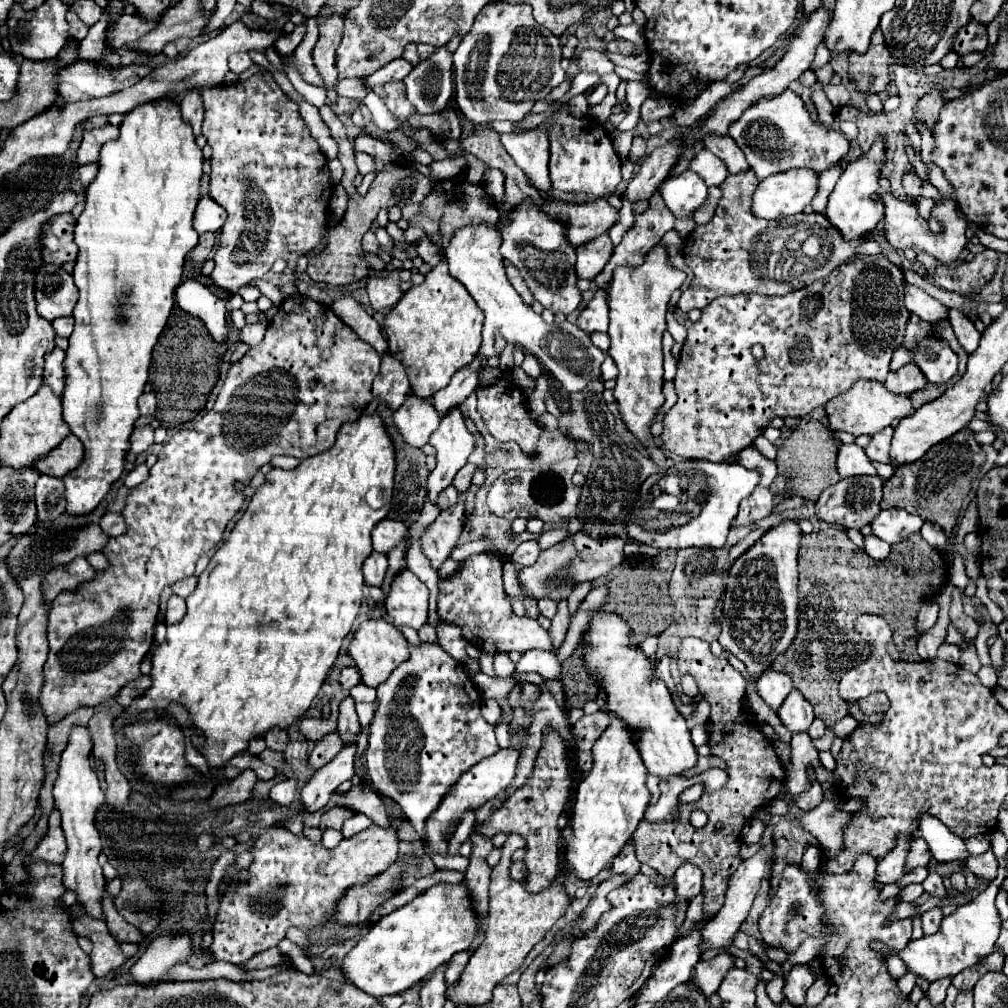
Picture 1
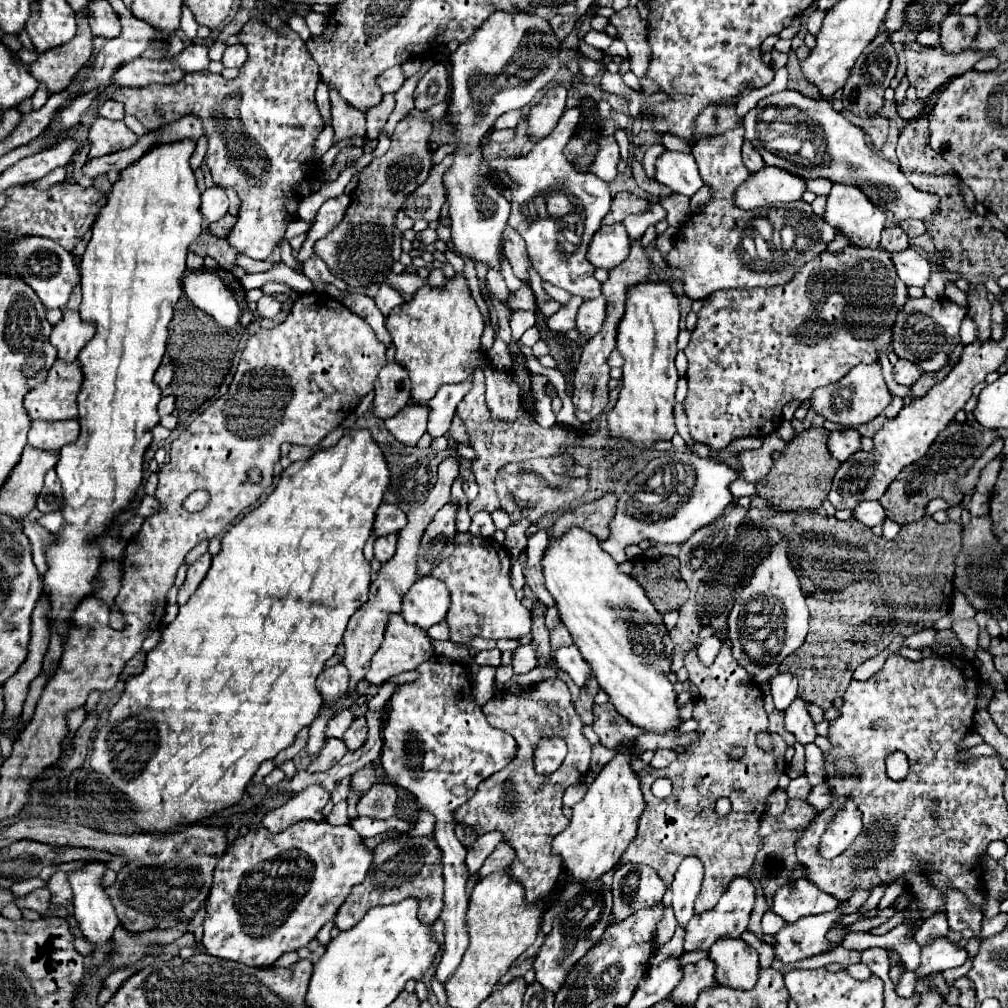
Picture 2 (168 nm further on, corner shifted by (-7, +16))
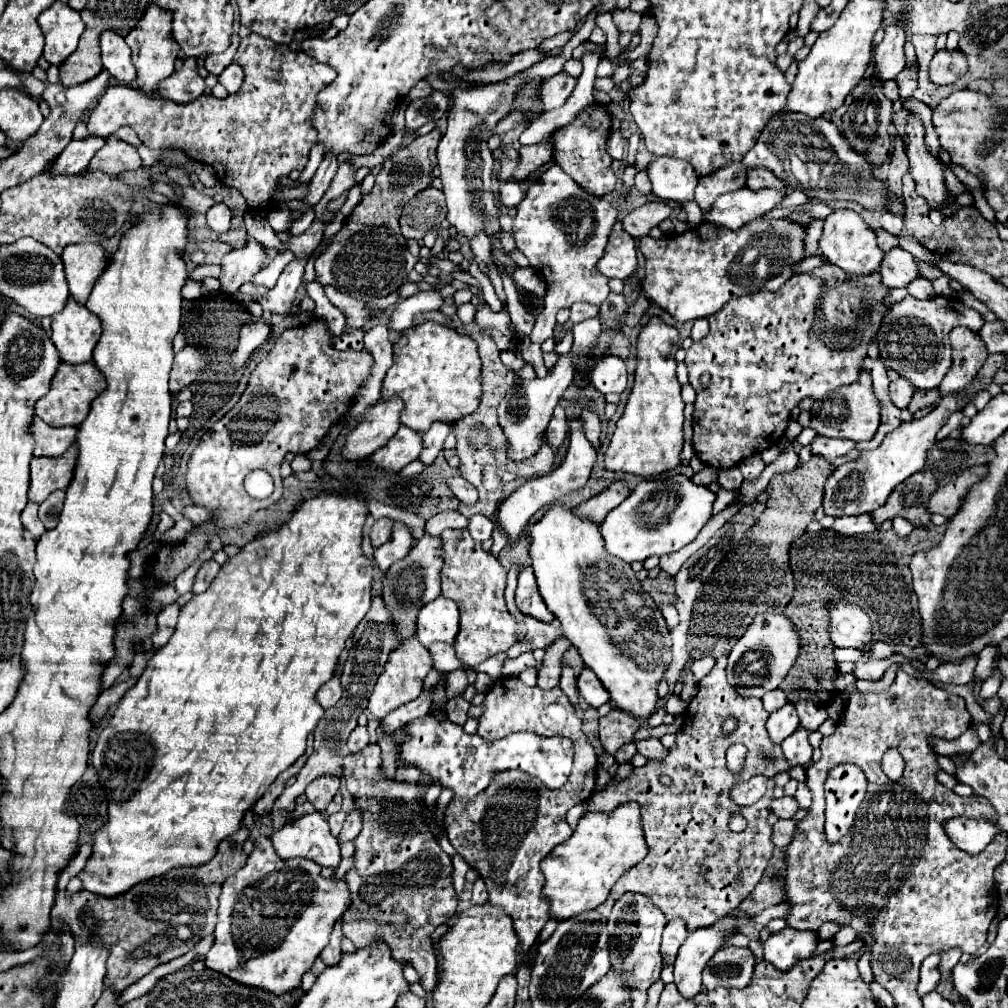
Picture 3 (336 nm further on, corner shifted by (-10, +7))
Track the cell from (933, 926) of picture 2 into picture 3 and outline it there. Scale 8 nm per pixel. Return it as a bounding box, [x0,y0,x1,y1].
[918,953,940,995]

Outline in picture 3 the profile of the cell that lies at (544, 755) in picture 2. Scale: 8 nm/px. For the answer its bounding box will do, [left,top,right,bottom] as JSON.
[398,713,574,799]

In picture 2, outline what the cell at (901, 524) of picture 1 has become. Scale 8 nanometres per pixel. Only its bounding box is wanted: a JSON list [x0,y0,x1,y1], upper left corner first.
[853,502,885,528]

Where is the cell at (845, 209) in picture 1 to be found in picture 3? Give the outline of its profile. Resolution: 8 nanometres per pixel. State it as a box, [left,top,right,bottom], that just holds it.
[818,209,884,273]

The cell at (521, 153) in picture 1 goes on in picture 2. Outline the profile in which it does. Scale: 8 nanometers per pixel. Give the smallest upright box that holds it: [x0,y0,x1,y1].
[527,84,567,140]

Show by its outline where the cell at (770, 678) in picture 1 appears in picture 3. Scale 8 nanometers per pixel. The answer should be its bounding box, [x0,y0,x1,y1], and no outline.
[766,701,800,743]

